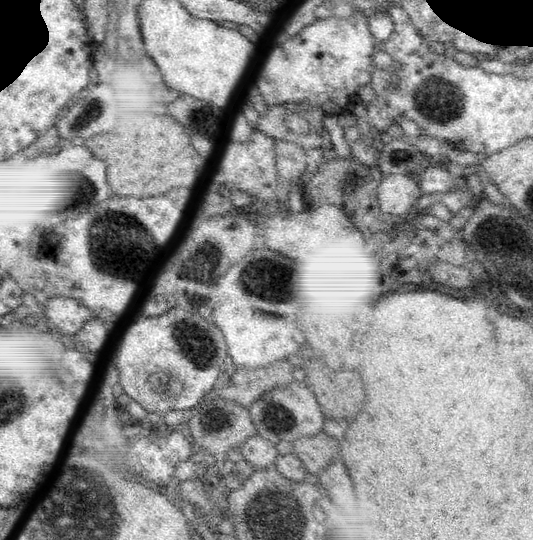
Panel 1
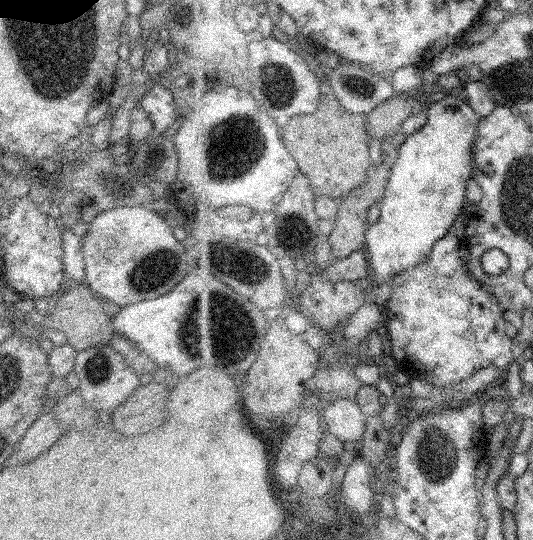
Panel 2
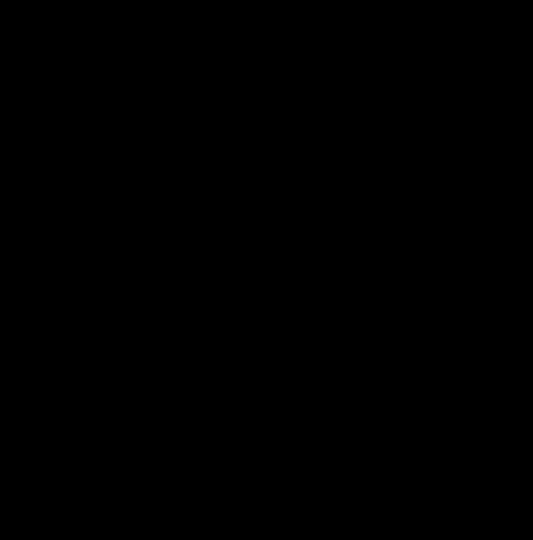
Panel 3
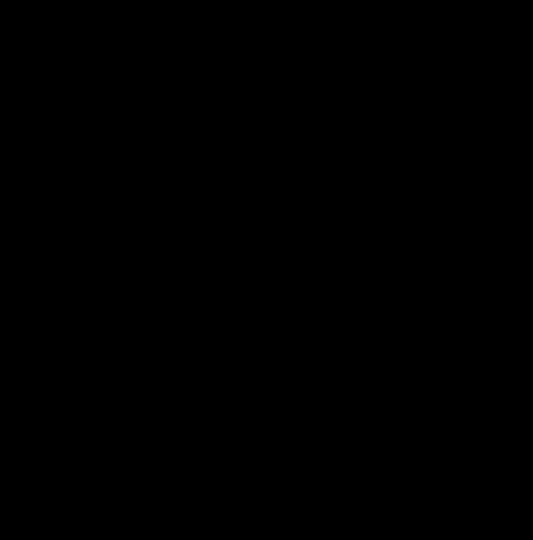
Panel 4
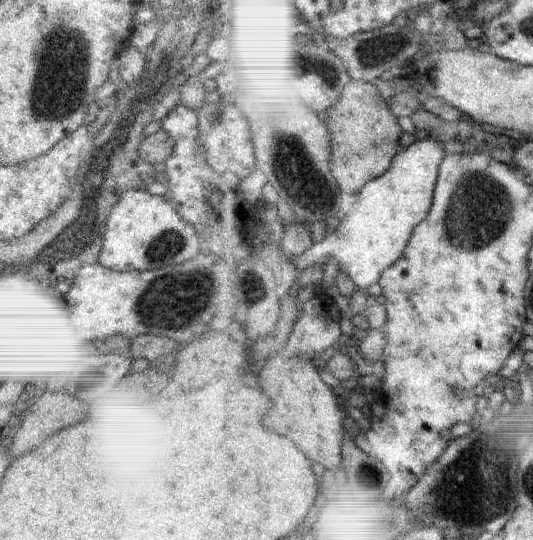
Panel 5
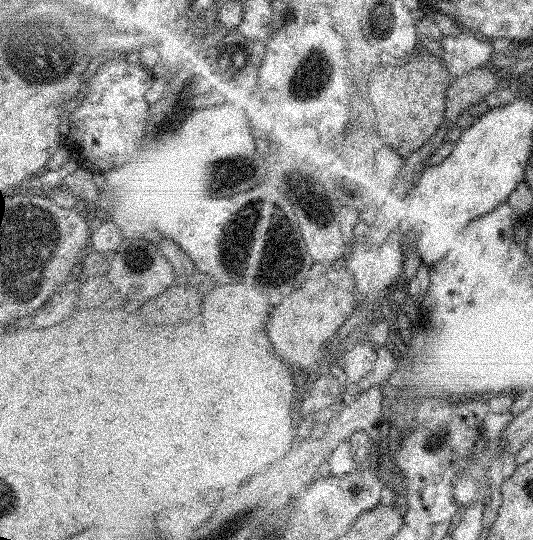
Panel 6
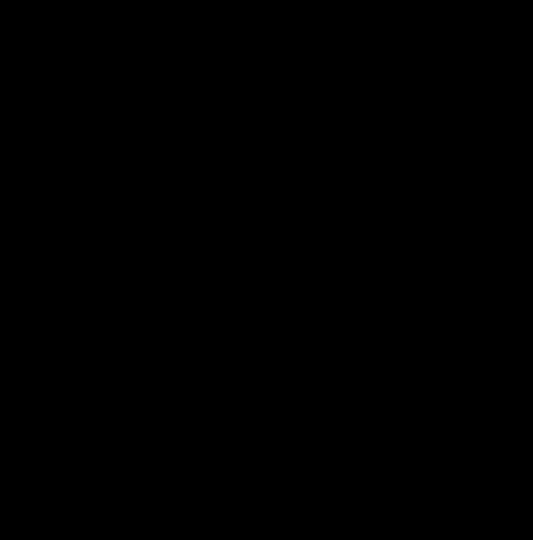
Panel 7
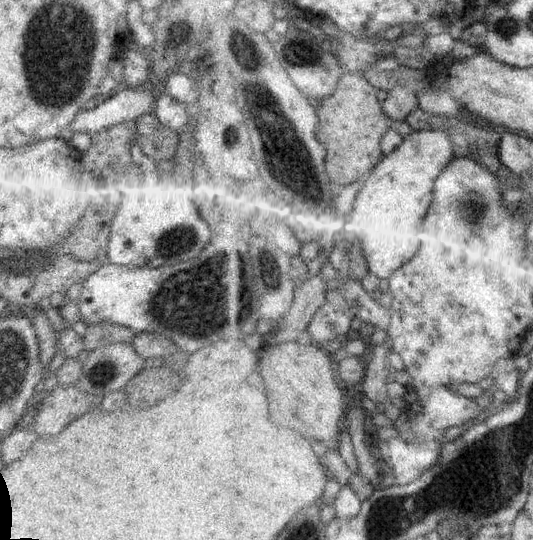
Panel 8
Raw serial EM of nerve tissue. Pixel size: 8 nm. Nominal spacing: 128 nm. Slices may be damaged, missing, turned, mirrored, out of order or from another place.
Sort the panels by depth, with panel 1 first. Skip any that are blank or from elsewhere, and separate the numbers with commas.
1, 2, 6, 8, 5

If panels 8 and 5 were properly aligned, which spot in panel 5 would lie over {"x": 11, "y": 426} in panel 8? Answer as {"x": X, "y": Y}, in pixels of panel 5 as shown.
{"x": 4, "y": 425}

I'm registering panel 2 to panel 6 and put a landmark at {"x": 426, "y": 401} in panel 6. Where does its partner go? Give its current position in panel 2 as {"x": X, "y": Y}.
{"x": 410, "y": 432}

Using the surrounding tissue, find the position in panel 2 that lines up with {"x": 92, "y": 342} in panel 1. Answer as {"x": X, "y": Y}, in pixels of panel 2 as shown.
{"x": 139, "y": 128}

